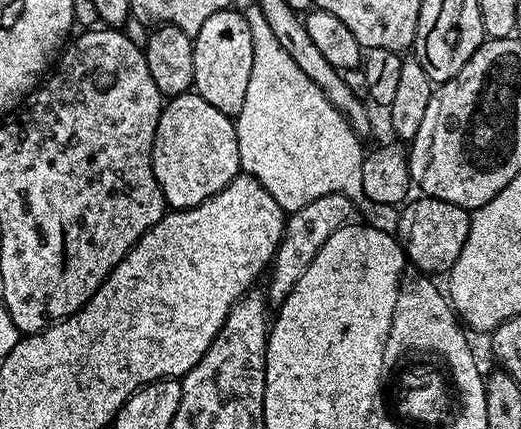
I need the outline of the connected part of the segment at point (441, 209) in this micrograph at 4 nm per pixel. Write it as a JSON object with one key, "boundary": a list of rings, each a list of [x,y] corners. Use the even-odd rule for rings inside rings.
{"boundary":[[[423,195],[418,199],[420,201],[408,200],[402,206],[399,214],[397,240],[403,246],[403,251],[407,254],[407,258],[411,260],[412,265],[417,266],[420,273],[424,275],[436,275],[435,273],[450,274],[453,263],[457,263],[457,255],[461,255],[461,247],[465,247],[465,239],[469,235],[471,213],[462,209],[460,205],[445,203],[436,197]]]}

